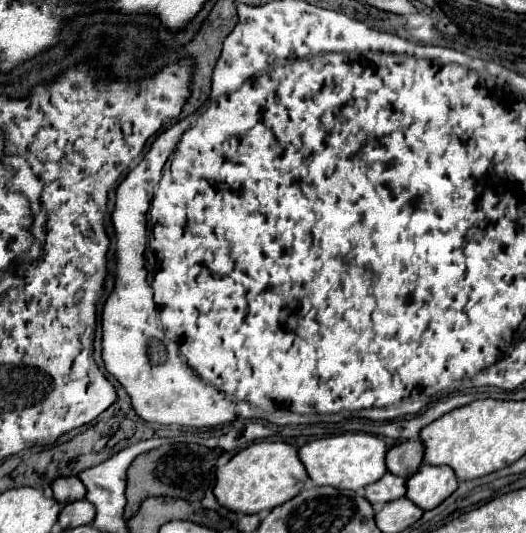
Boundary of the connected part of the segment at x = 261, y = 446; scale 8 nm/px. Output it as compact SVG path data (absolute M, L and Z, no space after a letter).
M253 443L247 449L235 453L223 467L217 469L215 473L215 497L221 507L241 513L241 515L251 515L251 513L261 513L261 511L271 511L273 507L287 503L293 499L303 483L307 483L309 477L305 473L303 463L297 457L297 449L287 445L287 443Z

